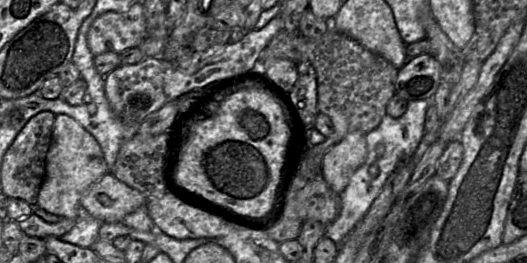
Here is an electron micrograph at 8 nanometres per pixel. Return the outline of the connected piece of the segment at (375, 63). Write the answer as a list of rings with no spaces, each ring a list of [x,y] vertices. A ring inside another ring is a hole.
[[[281,29],[260,53],[260,62],[265,59],[288,59],[294,63],[307,61],[314,67],[317,108],[319,113],[328,115],[333,124],[333,133],[324,142],[310,146],[306,152],[321,168],[324,154],[346,134],[353,131],[367,134],[375,129],[386,114],[387,103],[395,94],[399,69],[339,31],[327,30],[320,38],[311,40],[299,32],[290,33]]]

